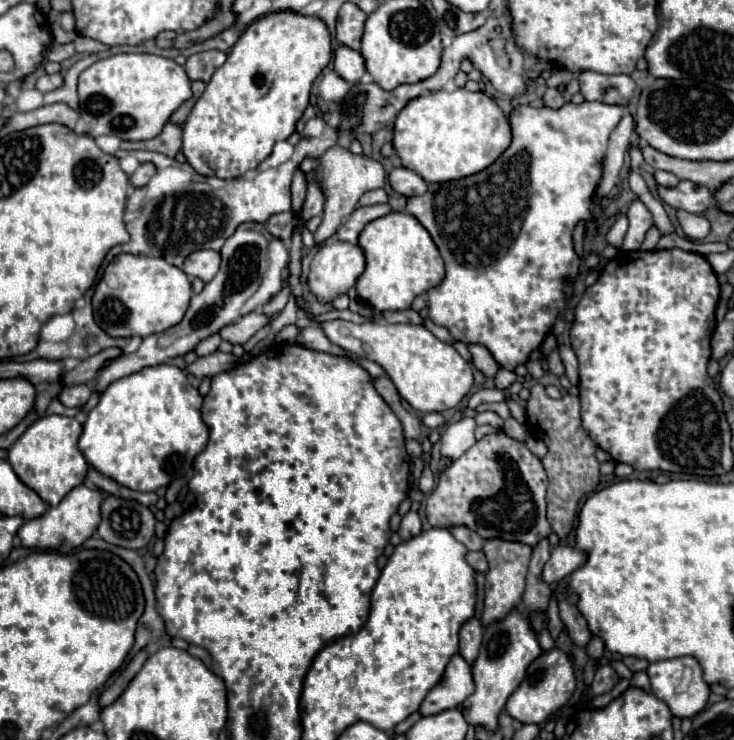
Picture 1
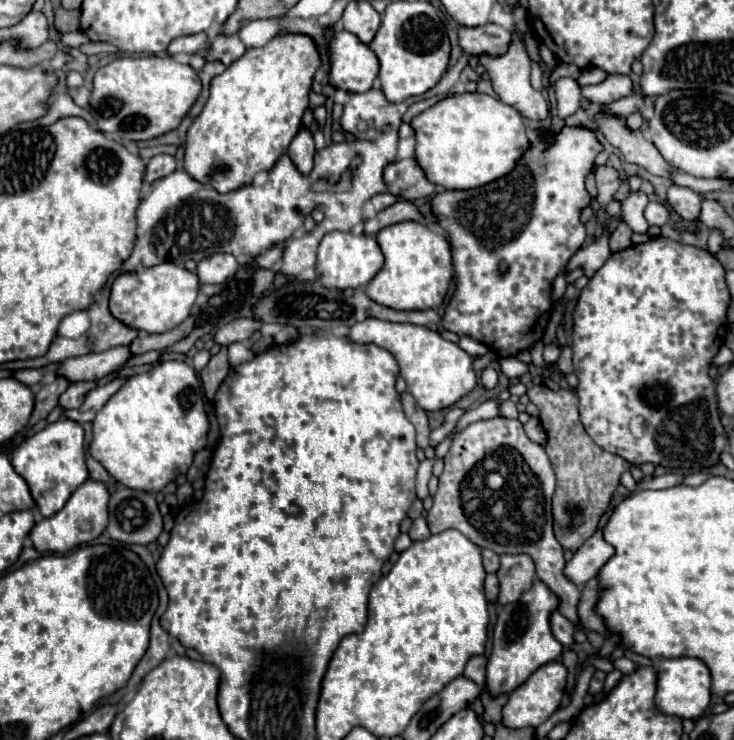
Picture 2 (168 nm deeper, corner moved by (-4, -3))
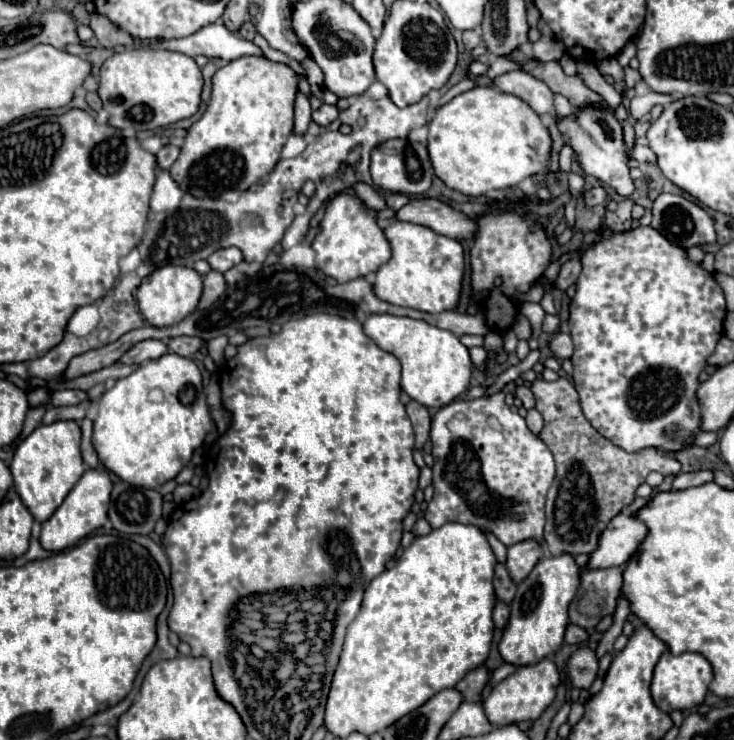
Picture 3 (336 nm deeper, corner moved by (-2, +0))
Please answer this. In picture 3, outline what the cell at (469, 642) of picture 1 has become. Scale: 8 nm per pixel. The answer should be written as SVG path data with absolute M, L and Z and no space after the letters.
M478 667L474 671L470 671L464 679L460 679L456 683L456 689L462 693L464 701L472 701L472 703L480 703L482 701L482 689L488 683L488 669L486 667Z

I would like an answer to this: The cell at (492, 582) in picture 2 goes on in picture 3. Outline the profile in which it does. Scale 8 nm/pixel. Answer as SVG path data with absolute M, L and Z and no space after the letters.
M496 603L496 609L494 609L494 623L498 629L506 629L508 625L508 617L510 617L510 607L506 603Z

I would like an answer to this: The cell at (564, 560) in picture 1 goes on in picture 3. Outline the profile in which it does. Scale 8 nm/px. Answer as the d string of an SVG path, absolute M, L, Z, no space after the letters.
M626 513L616 515L604 529L598 549L590 555L588 567L614 567L626 565L638 551L638 543L646 539L646 523Z

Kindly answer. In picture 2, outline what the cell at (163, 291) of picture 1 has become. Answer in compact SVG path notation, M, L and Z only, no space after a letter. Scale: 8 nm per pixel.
M164 262L160 266L144 268L142 272L120 274L112 284L108 306L110 306L110 314L128 328L144 330L148 334L162 334L162 332L170 332L192 314L196 296L198 296L196 274L172 262Z

